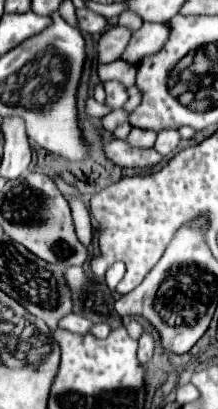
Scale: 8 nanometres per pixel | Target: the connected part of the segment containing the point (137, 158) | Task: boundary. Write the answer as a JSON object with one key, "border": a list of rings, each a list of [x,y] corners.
{"border":[[[115,138],[103,144],[103,154],[121,168],[151,168],[163,158],[153,148],[133,148],[125,140]]]}

